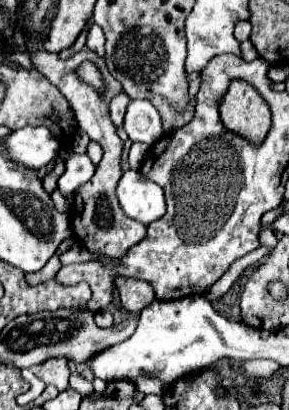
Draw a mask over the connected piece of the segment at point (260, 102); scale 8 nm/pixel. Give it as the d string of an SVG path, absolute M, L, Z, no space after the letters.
M233 79L219 105L221 123L227 131L247 139L249 143L263 143L271 129L271 111L265 99L247 83Z

